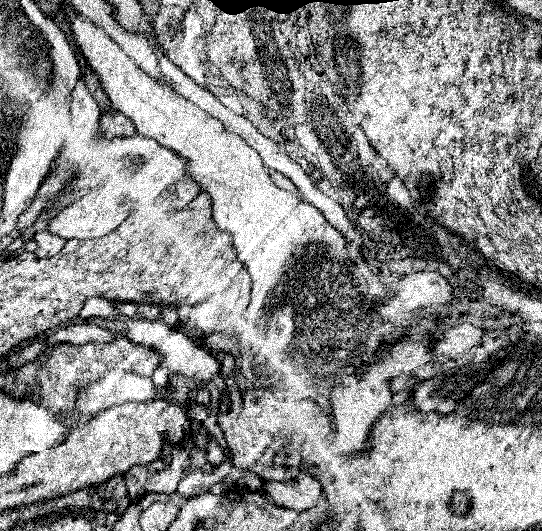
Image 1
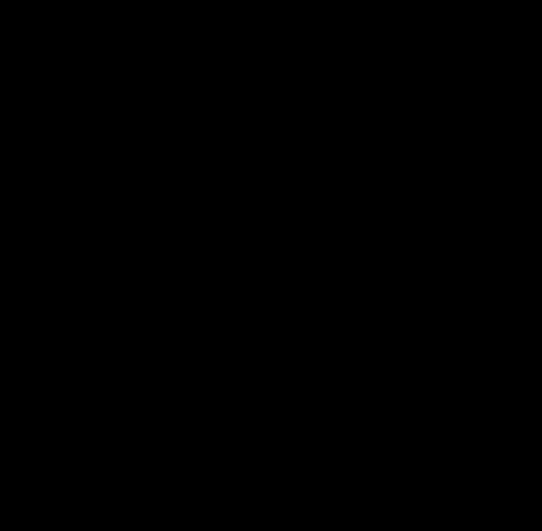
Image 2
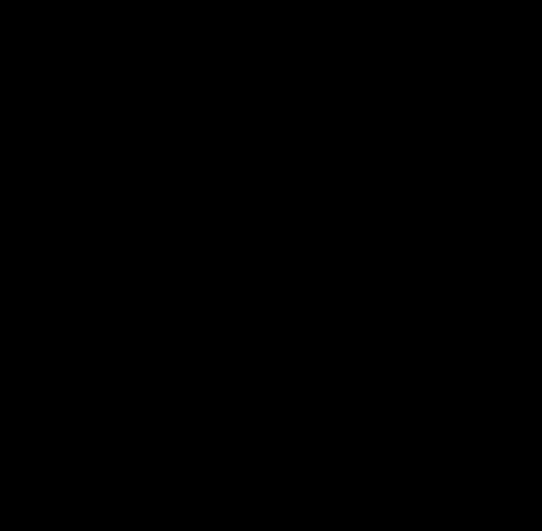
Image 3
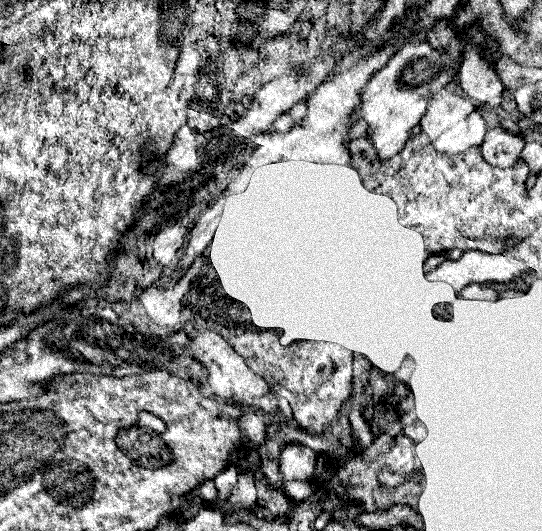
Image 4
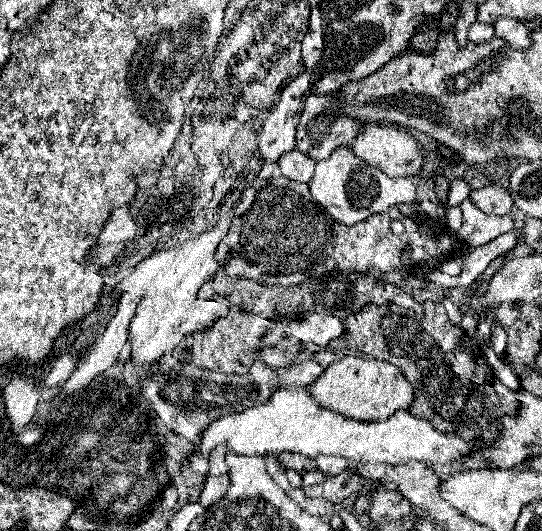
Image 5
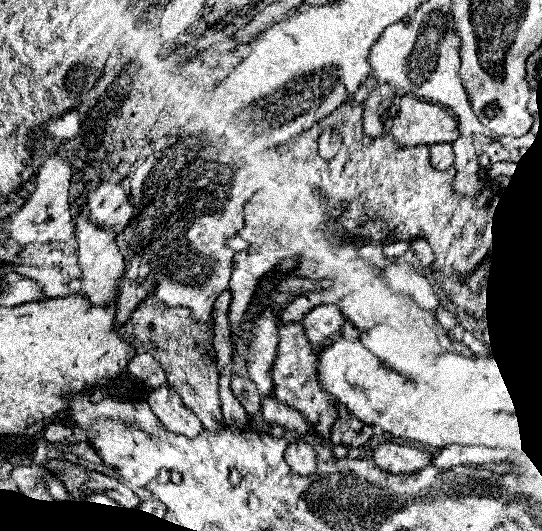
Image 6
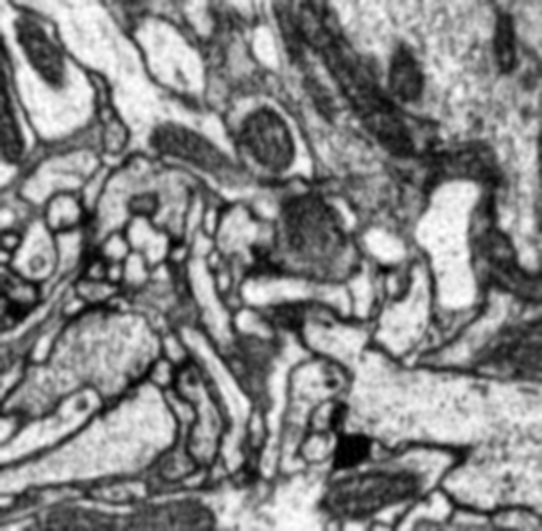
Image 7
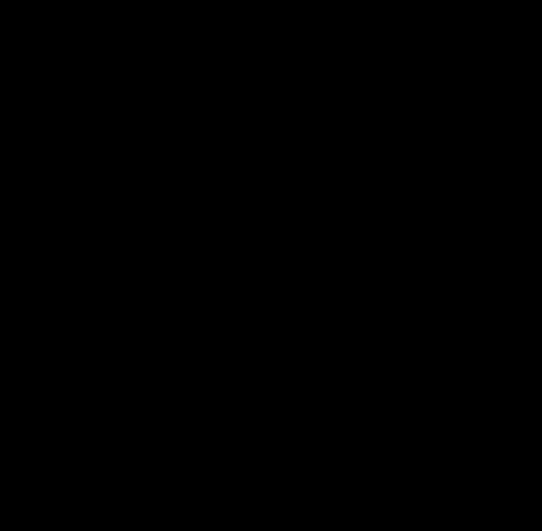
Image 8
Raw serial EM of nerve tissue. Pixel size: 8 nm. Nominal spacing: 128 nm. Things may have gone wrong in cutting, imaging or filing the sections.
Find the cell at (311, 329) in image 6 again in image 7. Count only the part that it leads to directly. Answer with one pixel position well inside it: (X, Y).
(160, 375)

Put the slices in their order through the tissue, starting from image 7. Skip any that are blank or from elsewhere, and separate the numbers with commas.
7, 6, 1, 4, 5

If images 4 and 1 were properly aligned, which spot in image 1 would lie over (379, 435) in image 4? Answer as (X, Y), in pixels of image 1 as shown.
(200, 484)

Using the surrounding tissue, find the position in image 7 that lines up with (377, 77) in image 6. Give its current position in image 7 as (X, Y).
(126, 131)

